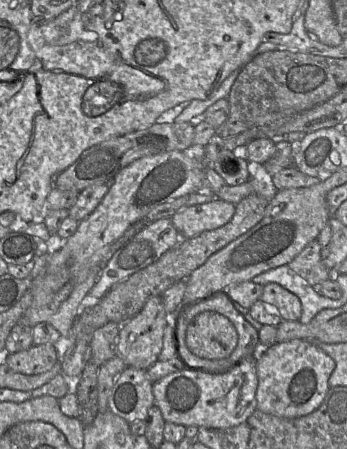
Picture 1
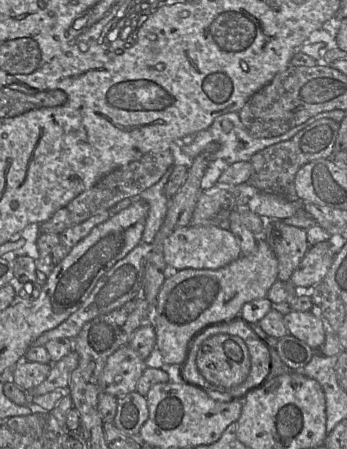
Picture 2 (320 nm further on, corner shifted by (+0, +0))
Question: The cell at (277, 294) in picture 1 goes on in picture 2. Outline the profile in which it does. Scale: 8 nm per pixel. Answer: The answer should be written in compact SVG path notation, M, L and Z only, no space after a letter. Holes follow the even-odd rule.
M285 311L283 322L289 334L308 344L314 351L325 341L325 326L321 316L315 316L311 311Z

